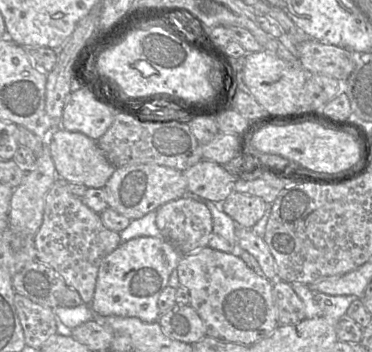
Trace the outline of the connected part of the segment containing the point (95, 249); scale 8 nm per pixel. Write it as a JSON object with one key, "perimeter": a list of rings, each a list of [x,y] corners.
{"perimeter":[[[57,178],[46,195],[43,221],[34,236],[36,259],[57,271],[66,285],[80,294],[83,303],[90,304],[102,260],[122,241],[119,232],[105,227],[98,213],[69,192],[68,183]]]}

